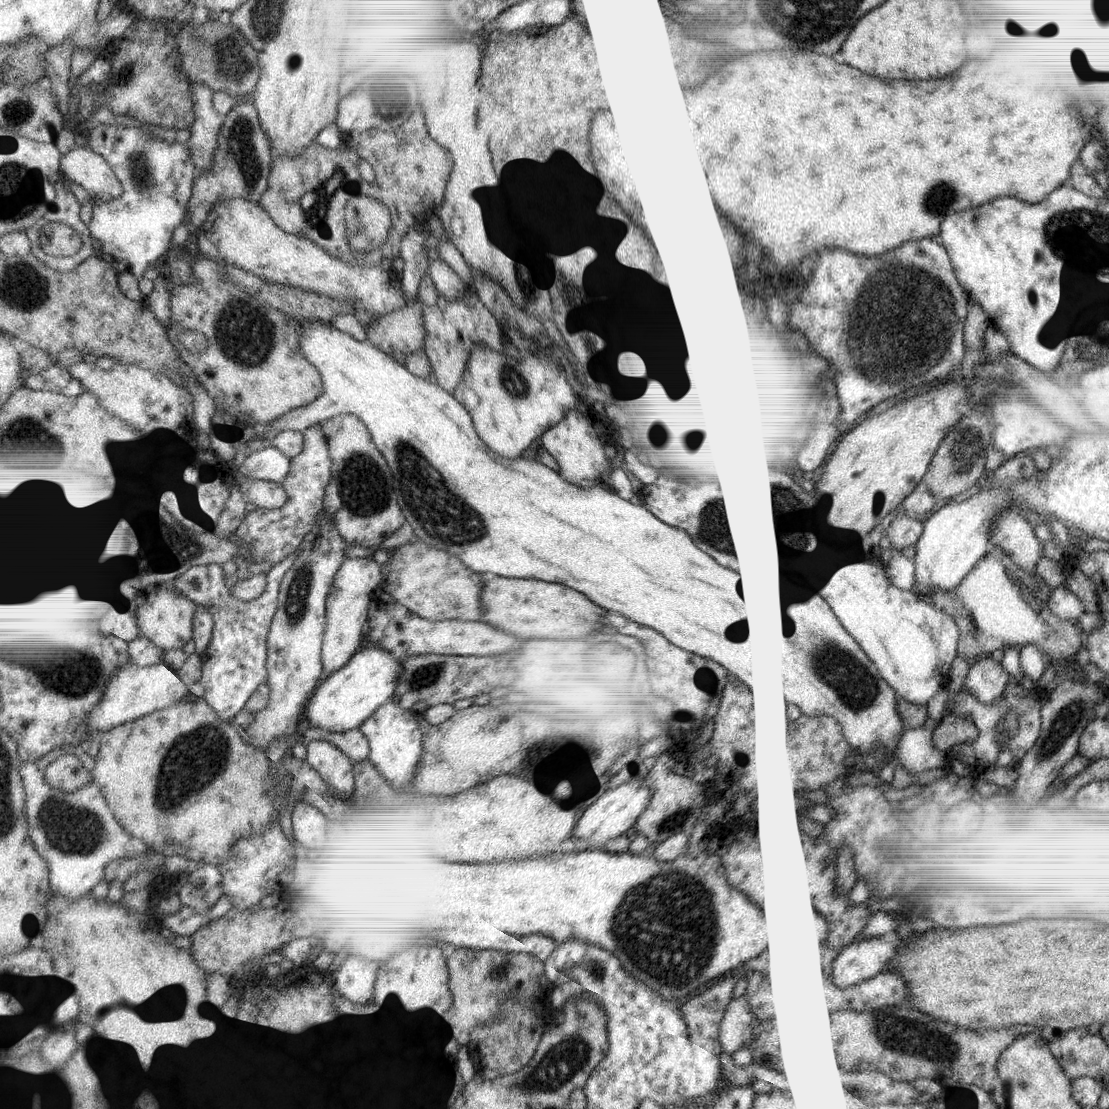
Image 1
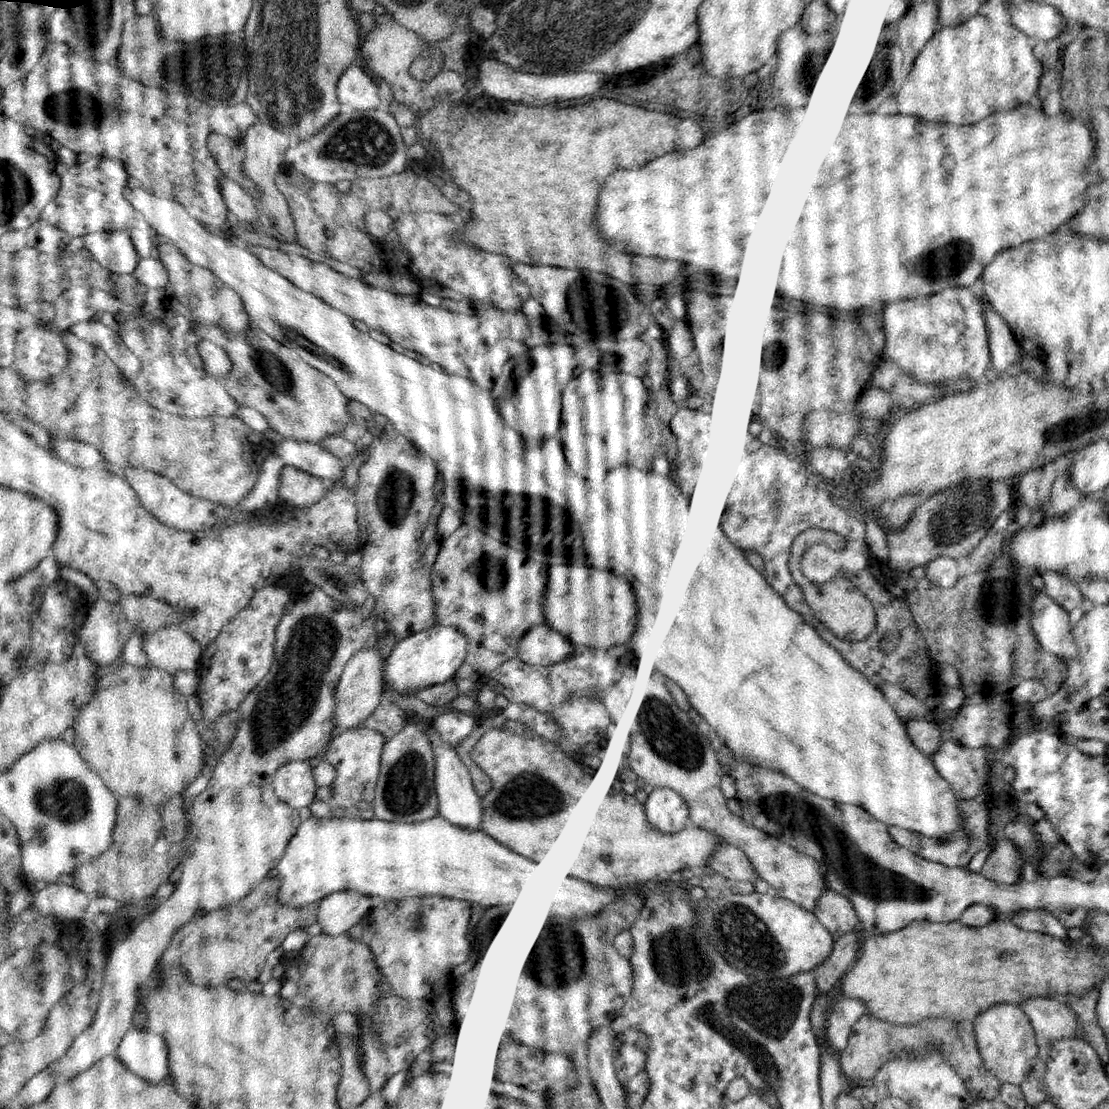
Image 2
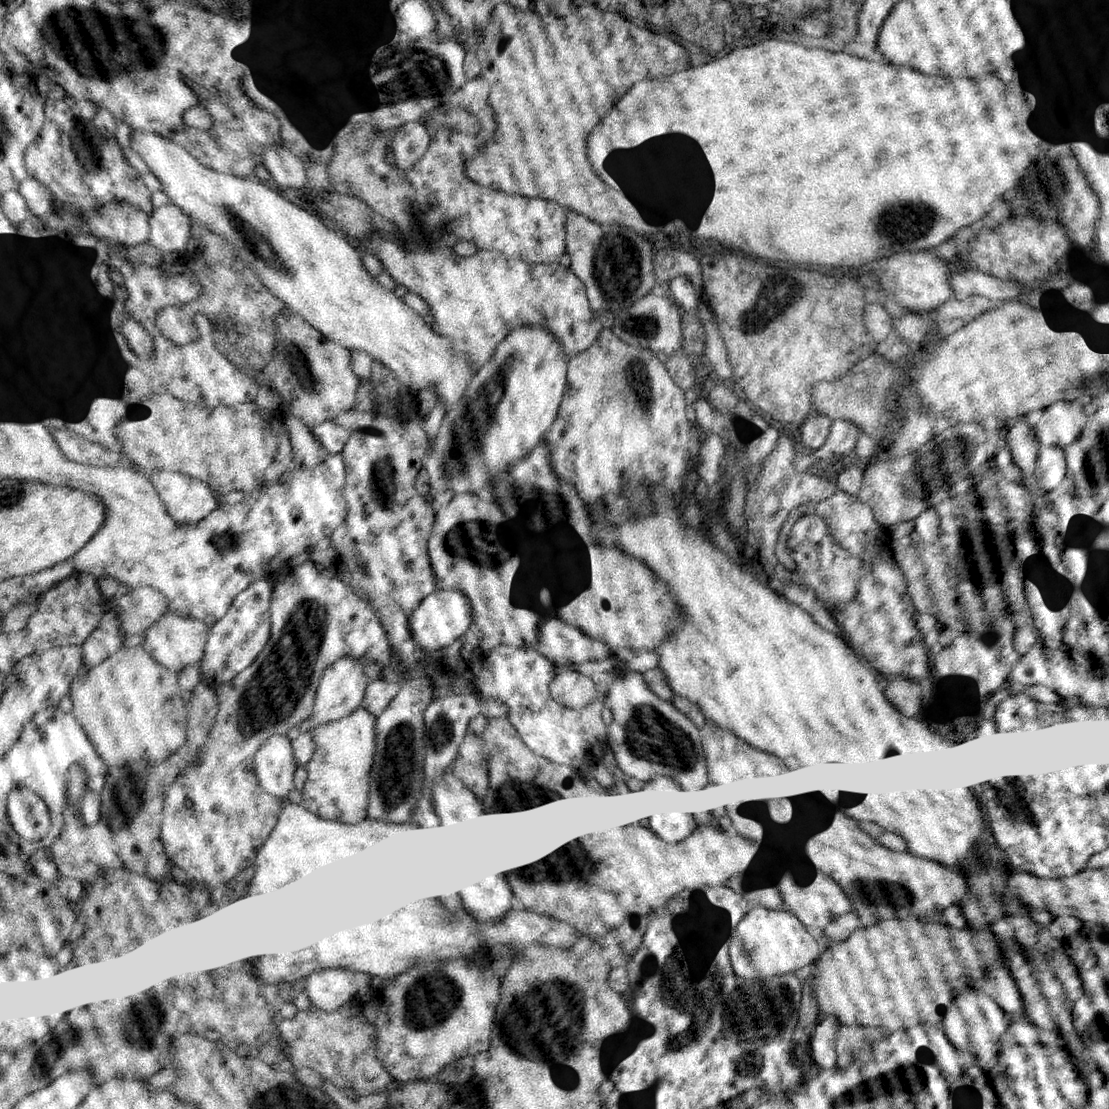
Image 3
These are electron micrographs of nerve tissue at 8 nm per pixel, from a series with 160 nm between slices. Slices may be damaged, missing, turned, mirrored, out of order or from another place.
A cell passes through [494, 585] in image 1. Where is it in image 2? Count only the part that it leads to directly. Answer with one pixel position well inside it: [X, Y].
[591, 609]

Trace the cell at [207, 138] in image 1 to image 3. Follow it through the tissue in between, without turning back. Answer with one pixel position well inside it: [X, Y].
[287, 168]

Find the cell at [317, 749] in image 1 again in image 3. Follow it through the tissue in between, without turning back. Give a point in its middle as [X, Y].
[338, 784]

